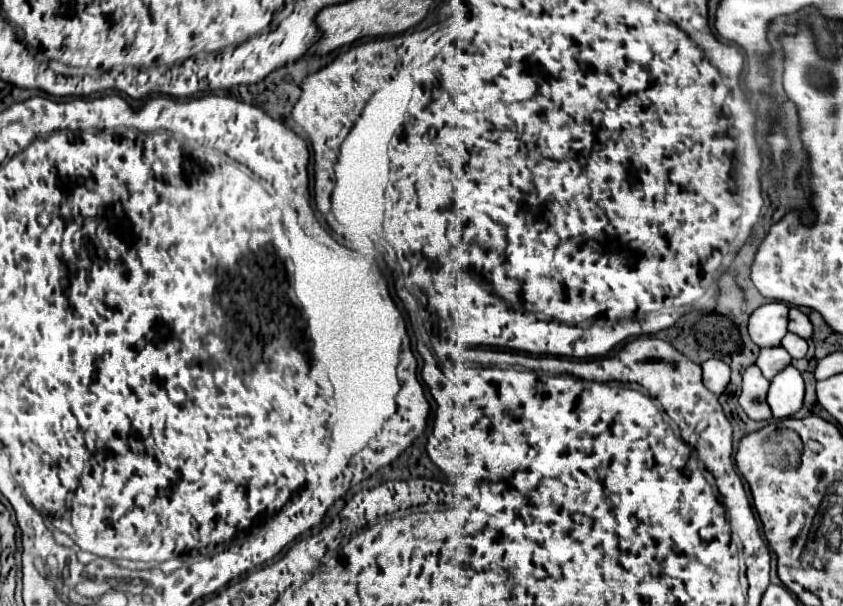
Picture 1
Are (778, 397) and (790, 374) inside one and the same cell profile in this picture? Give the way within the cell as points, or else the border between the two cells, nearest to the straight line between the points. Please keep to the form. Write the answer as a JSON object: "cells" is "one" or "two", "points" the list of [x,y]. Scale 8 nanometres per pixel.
{"cells":"one","points":[[788,387]]}

